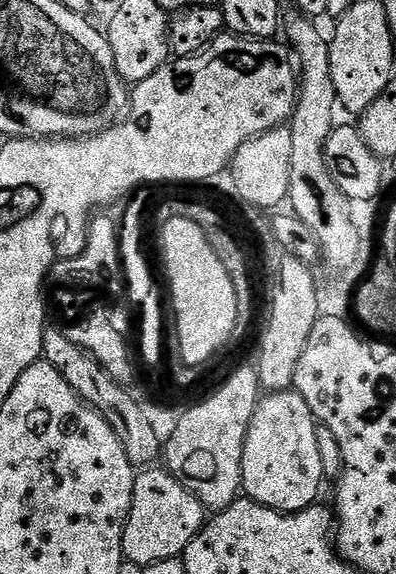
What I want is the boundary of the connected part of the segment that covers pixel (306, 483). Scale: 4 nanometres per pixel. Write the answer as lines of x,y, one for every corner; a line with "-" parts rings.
297,392
267,393
260,400
247,428
243,448
242,492
250,500
258,505
275,509
279,513
302,513
304,509
320,500
319,488
325,484
325,478
321,467
321,454
317,447
316,424
309,403
305,403
303,396

